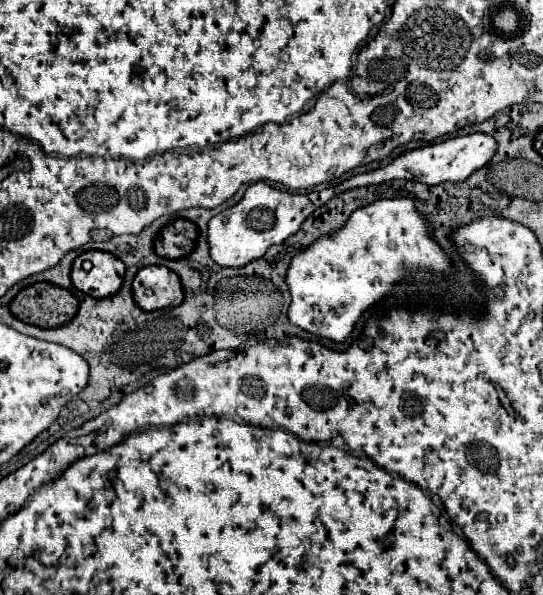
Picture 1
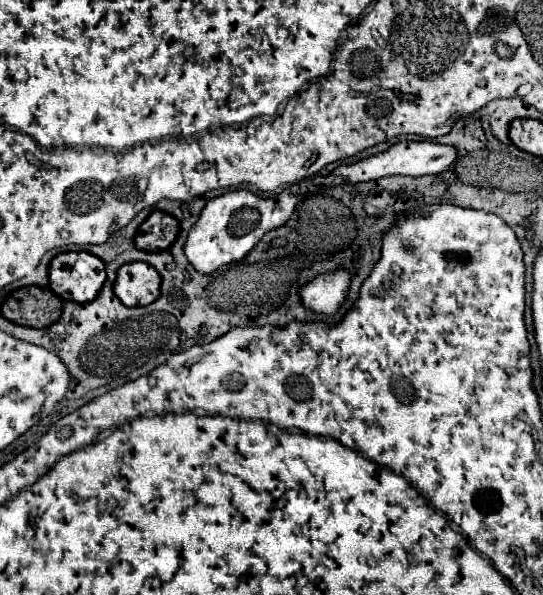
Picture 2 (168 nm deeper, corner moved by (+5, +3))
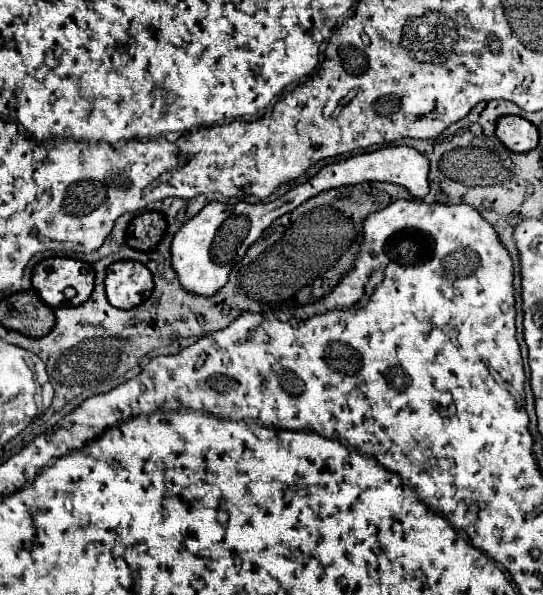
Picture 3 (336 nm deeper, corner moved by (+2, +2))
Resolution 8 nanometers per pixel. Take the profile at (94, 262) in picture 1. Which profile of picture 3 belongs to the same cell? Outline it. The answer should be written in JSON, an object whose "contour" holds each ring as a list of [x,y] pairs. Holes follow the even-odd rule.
{"contour":[[[68,257],[42,259],[32,269],[32,287],[42,297],[44,303],[52,307],[60,305],[80,305],[94,289],[94,271],[84,263]],[[72,287],[76,295],[66,301],[64,289]]]}

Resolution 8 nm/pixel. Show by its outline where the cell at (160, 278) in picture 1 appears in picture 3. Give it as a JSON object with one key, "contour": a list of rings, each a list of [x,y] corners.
{"contour":[[[116,261],[106,269],[106,297],[118,309],[142,305],[154,287],[152,273],[140,261]]]}

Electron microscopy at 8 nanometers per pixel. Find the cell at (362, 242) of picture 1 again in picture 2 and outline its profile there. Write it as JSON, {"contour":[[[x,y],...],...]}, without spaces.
{"contour":[[[343,268],[317,276],[299,290],[301,304],[305,304],[305,308],[315,314],[335,316],[349,294],[349,282],[351,276],[347,276]]]}

